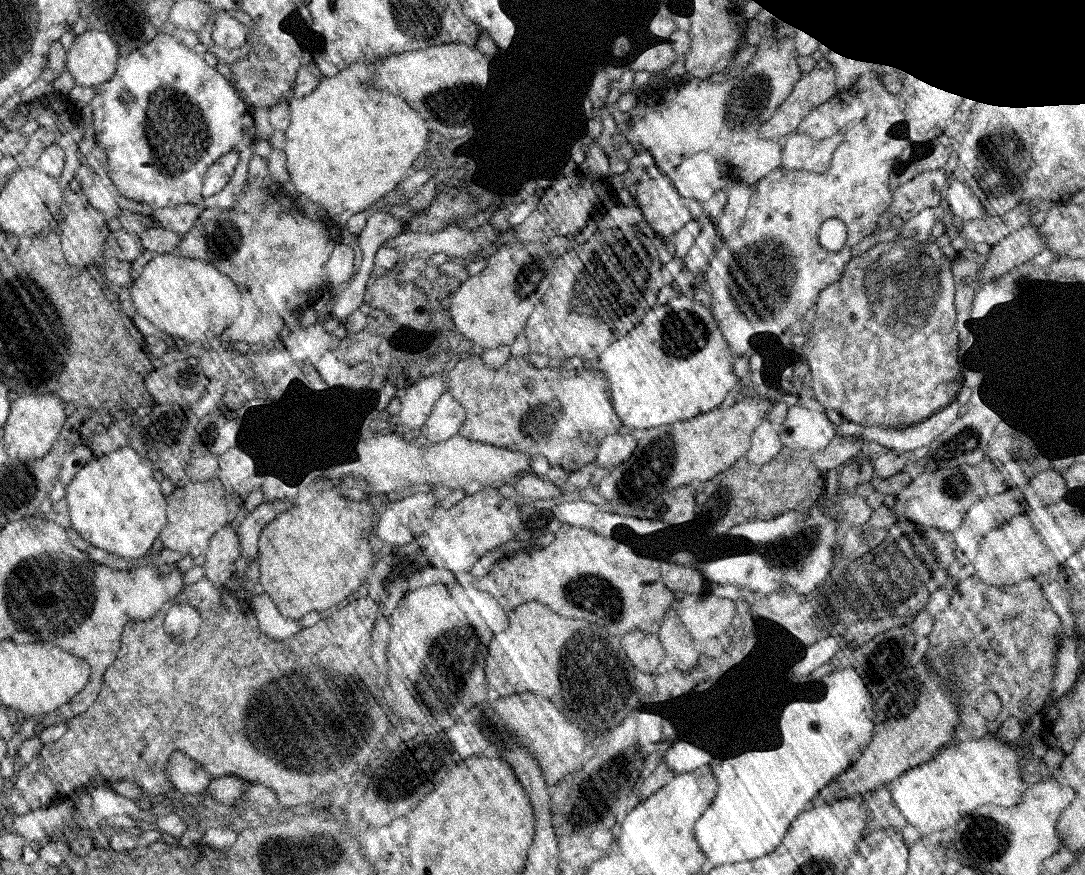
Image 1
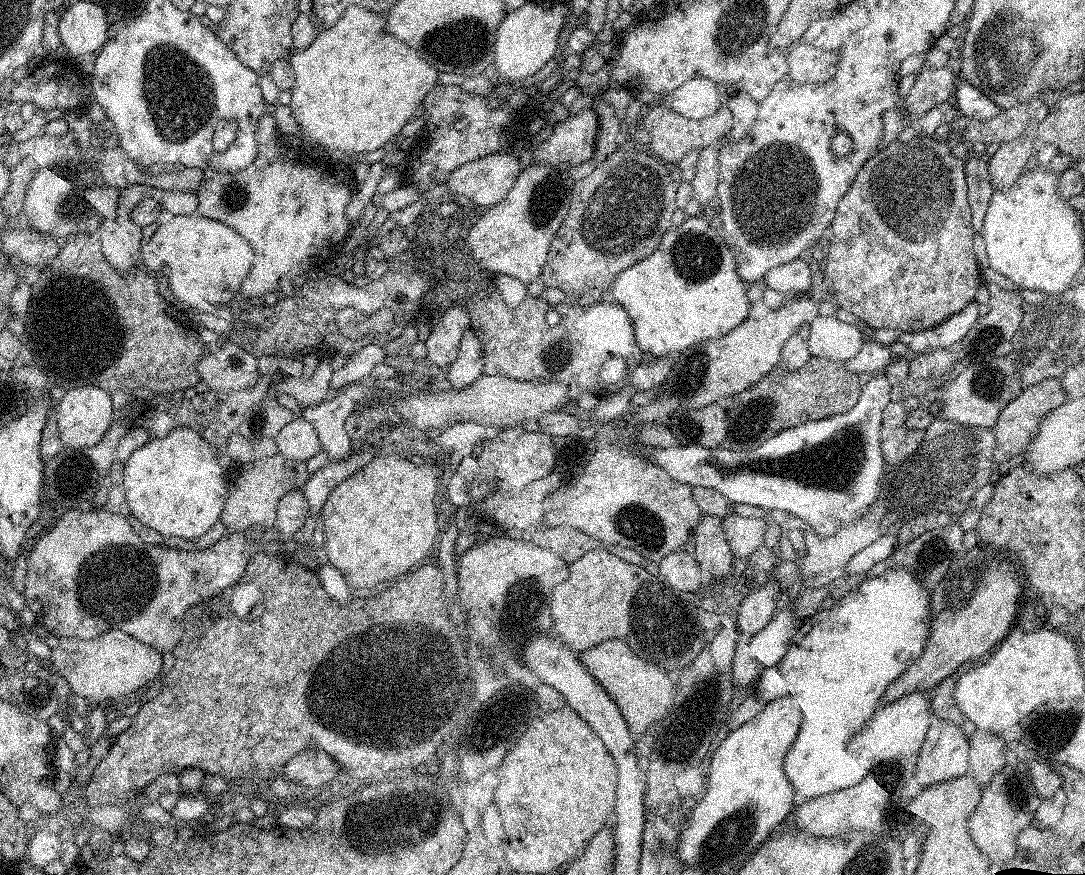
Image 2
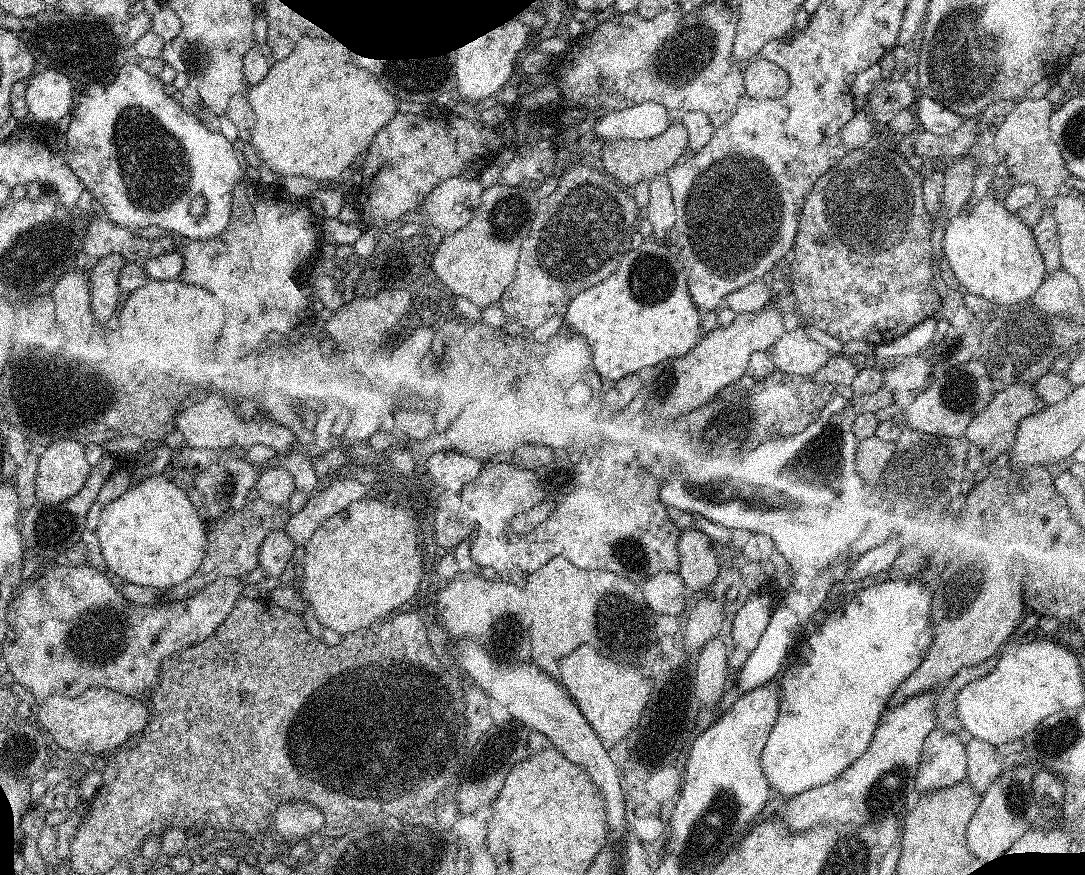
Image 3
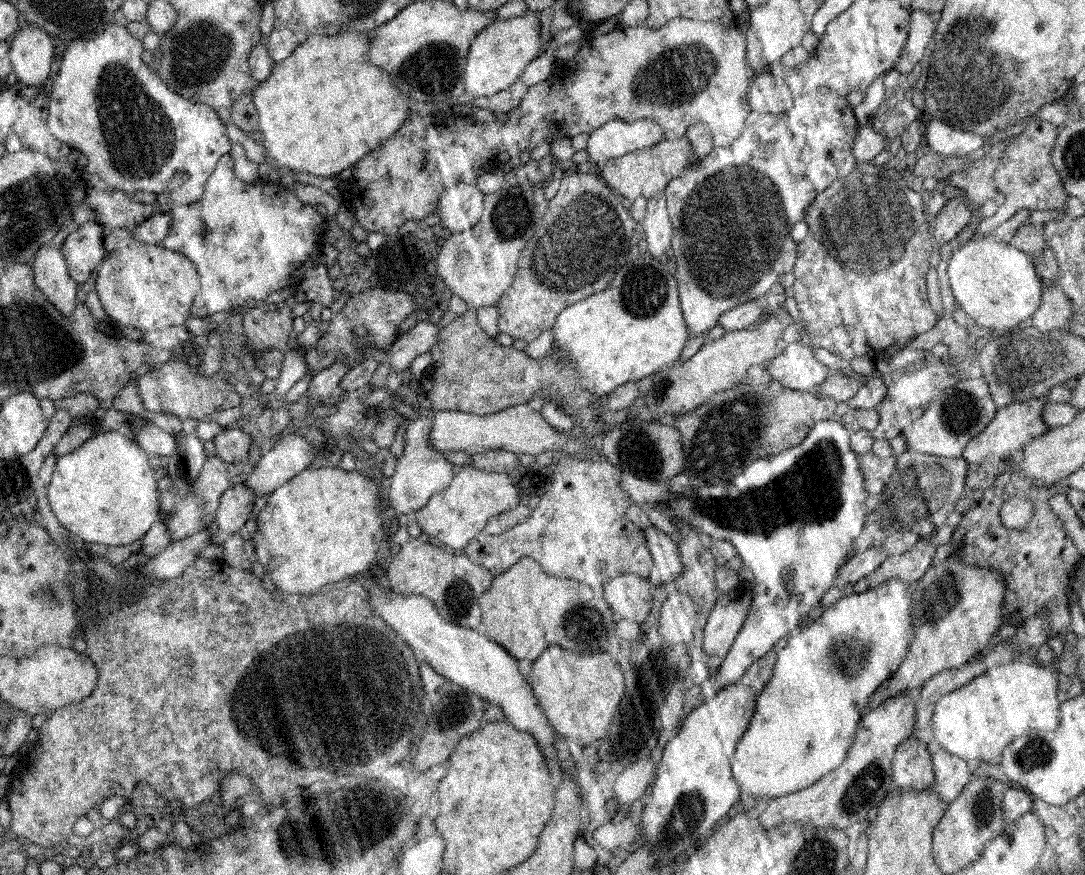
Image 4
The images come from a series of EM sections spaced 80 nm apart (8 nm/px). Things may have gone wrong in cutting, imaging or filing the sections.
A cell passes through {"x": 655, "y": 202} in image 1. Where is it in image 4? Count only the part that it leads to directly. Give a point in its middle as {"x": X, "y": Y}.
{"x": 647, "y": 173}

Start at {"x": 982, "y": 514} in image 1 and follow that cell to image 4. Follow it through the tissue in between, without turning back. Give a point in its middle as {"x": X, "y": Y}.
{"x": 999, "y": 449}

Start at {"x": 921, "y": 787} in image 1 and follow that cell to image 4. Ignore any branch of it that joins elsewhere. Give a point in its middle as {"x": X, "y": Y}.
{"x": 975, "y": 723}

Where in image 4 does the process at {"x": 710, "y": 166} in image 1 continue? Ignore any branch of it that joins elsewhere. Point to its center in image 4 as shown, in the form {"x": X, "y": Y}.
{"x": 617, "y": 139}

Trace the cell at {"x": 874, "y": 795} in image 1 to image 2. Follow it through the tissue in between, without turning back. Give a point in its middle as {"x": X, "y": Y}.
{"x": 944, "y": 702}

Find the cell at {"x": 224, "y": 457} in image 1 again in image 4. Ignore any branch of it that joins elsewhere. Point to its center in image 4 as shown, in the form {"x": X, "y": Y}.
{"x": 233, "y": 445}

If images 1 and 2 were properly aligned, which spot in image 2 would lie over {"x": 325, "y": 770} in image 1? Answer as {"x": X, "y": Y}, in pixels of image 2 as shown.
{"x": 401, "y": 737}

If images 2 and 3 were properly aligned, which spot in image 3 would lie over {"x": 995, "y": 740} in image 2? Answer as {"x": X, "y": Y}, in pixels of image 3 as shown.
{"x": 986, "y": 755}

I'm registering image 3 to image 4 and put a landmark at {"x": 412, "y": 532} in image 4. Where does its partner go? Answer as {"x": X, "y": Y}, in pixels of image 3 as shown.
{"x": 462, "y": 562}

